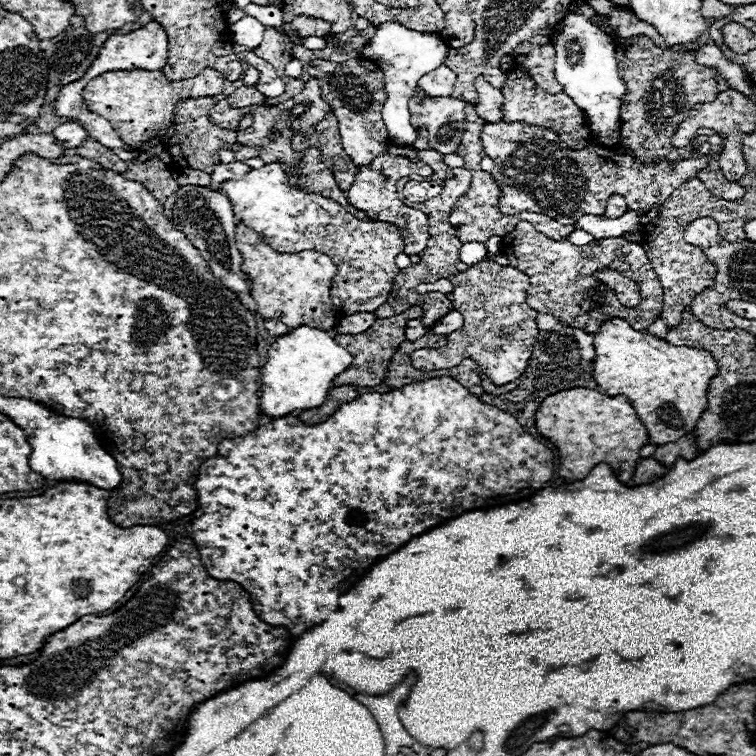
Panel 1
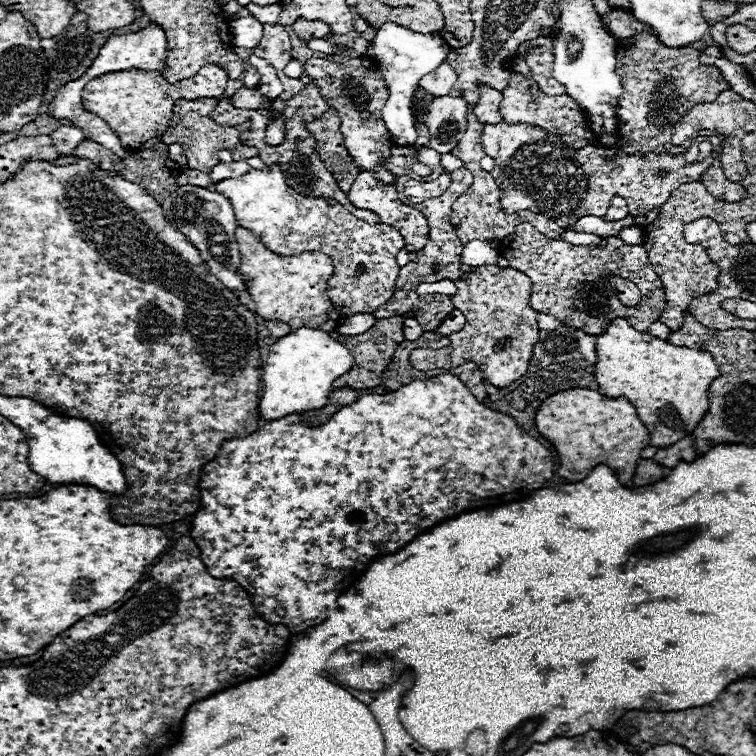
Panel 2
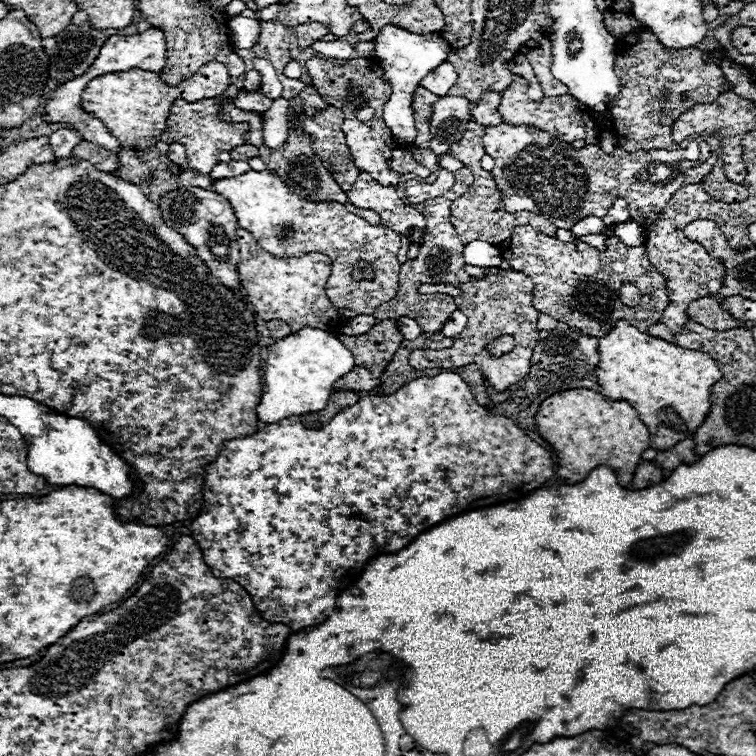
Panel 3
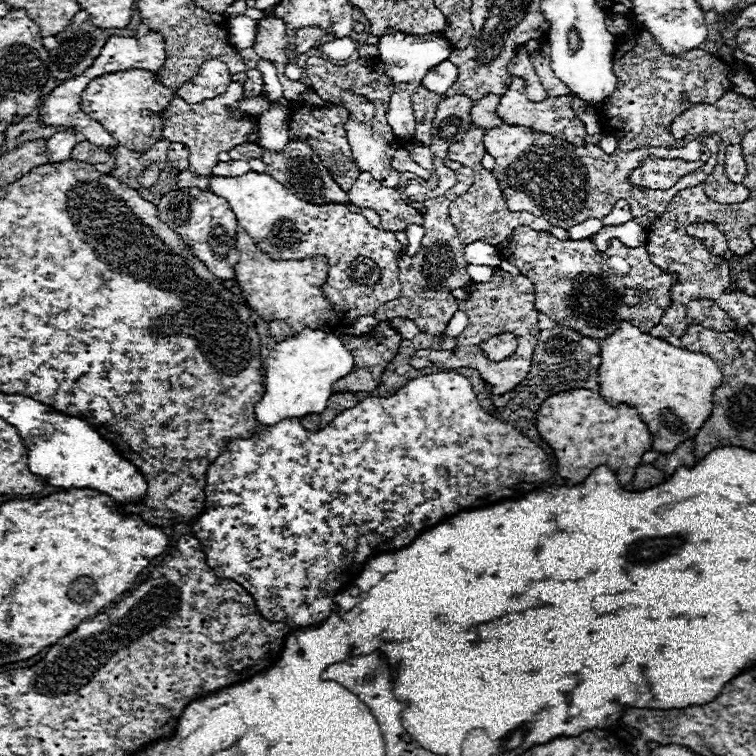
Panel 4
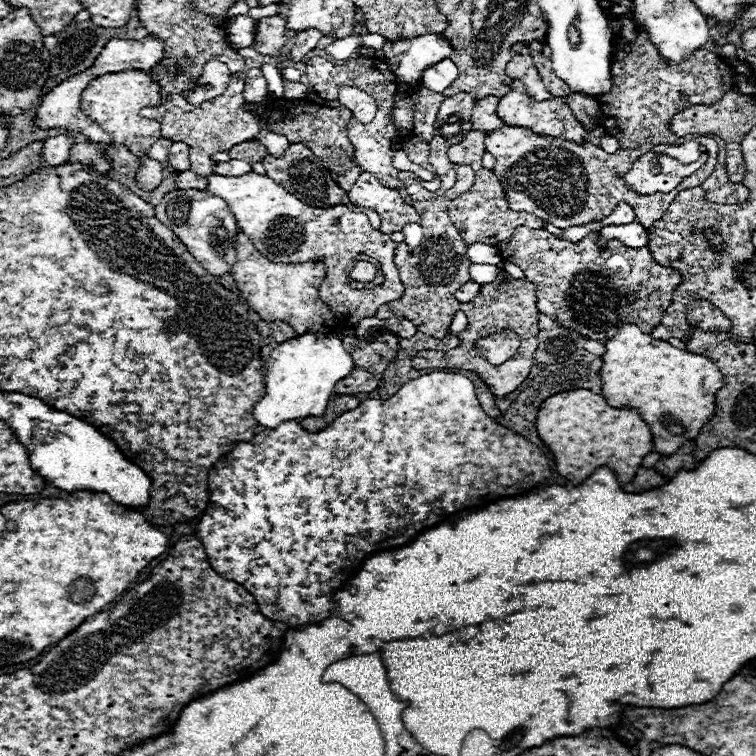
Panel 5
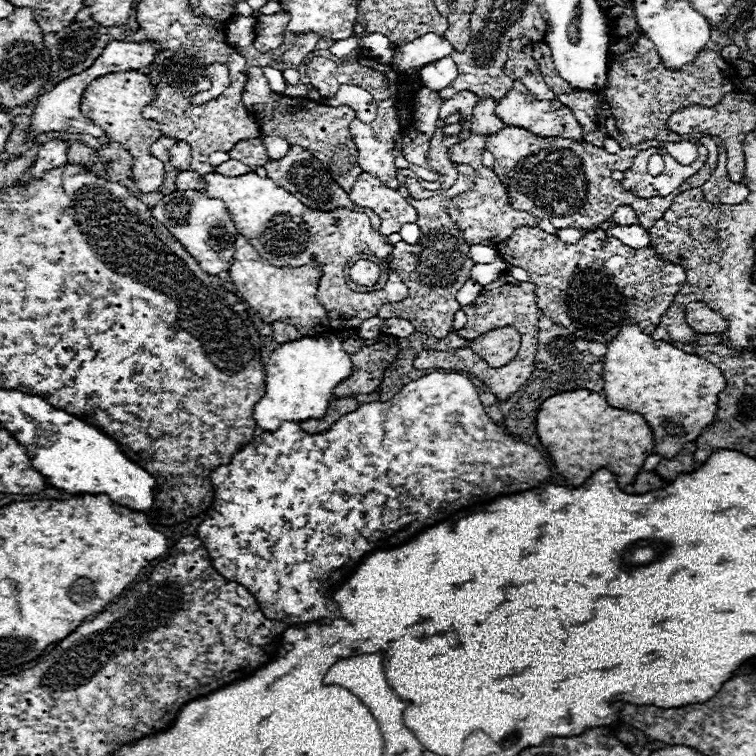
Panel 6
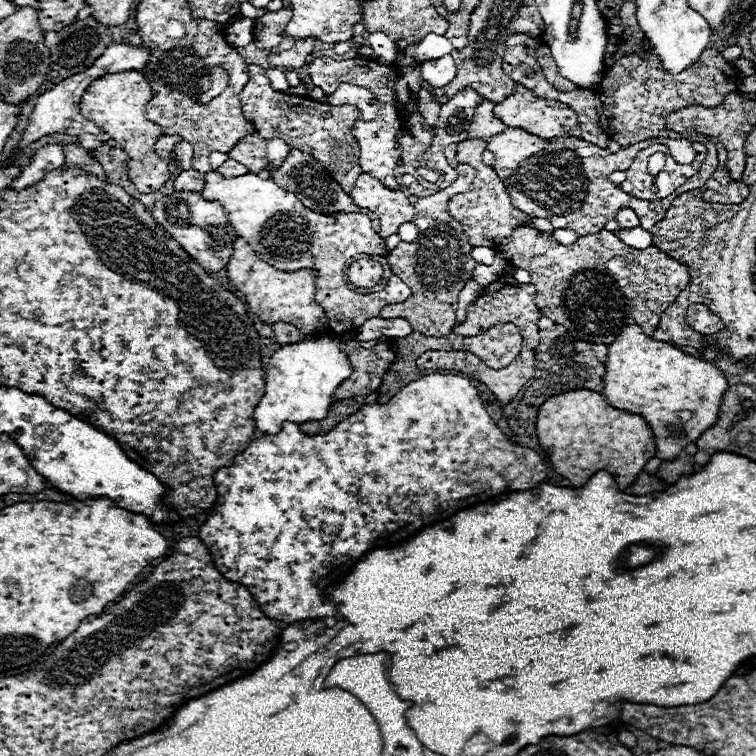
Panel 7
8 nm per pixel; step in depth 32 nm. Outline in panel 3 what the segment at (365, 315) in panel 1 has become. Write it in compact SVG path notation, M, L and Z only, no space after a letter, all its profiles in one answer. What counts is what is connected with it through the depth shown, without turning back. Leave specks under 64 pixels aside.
M360 314L356 318L352 318L346 326L342 326L342 334L346 336L356 336L356 334L366 334L378 320L374 316L366 316L366 314Z

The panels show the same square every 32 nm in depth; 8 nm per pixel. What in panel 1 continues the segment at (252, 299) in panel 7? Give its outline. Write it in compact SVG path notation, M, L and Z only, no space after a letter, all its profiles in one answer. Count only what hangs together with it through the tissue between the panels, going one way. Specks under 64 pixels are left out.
M244 224L236 226L236 246L242 254L242 270L252 284L250 294L258 304L258 314L264 318L276 318L290 328L312 326L328 332L338 324L338 312L330 300L330 280L336 274L336 266L326 254L316 250L306 250L300 254L278 254Z

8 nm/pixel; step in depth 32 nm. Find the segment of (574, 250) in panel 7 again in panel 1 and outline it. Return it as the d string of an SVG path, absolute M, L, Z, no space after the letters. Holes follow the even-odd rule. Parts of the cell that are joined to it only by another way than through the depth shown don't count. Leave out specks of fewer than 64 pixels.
M520 222L520 226L516 226L512 234L502 238L500 252L508 258L508 262L514 268L518 268L530 278L530 290L526 300L528 306L532 306L536 312L552 314L556 320L572 328L580 328L588 334L596 334L600 326L612 318L628 320L632 328L644 332L662 312L664 306L662 284L654 274L644 248L640 244L626 242L624 238L608 238L586 246L574 246L566 240L552 240L536 232L530 222ZM606 266L614 268L616 272L628 276L638 284L642 294L638 306L624 308L614 296L614 292L594 278L594 272Z

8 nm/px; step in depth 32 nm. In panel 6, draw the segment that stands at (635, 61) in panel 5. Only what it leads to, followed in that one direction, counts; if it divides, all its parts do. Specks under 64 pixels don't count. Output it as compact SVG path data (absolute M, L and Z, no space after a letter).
M642 34L638 44L634 46L634 50L618 56L616 62L608 68L608 86L606 86L606 90L602 90L598 94L600 102L602 102L602 112L608 120L608 136L614 138L620 144L620 148L630 148L630 146L640 144L644 140L674 140L674 142L678 142L676 134L670 132L666 126L668 116L672 112L678 112L680 108L688 108L688 106L714 106L714 104L718 104L724 98L724 94L736 90L736 76L738 76L738 72L734 70L734 66L730 66L714 50L702 50L694 62L684 66L684 70L672 72L660 62L660 56L656 52L654 44Z

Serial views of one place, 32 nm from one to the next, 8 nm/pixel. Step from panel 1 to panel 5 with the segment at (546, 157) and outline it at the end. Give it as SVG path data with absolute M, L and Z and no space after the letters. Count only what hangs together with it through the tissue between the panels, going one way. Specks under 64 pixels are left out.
M504 124L500 130L486 134L484 146L486 146L486 152L490 152L496 158L492 172L504 186L510 208L544 218L556 228L600 222L606 216L610 216L620 202L626 202L634 208L636 222L648 230L656 220L662 218L662 214L668 210L668 206L672 204L674 196L680 190L688 190L704 184L704 180L714 172L716 156L718 156L718 146L710 138L710 158L698 172L684 178L670 194L640 196L628 186L624 186L624 174L632 168L638 156L652 150L652 144L638 146L636 150L618 150L616 154L606 154L602 148L590 142L576 144L562 138L534 134L532 130L522 126Z

